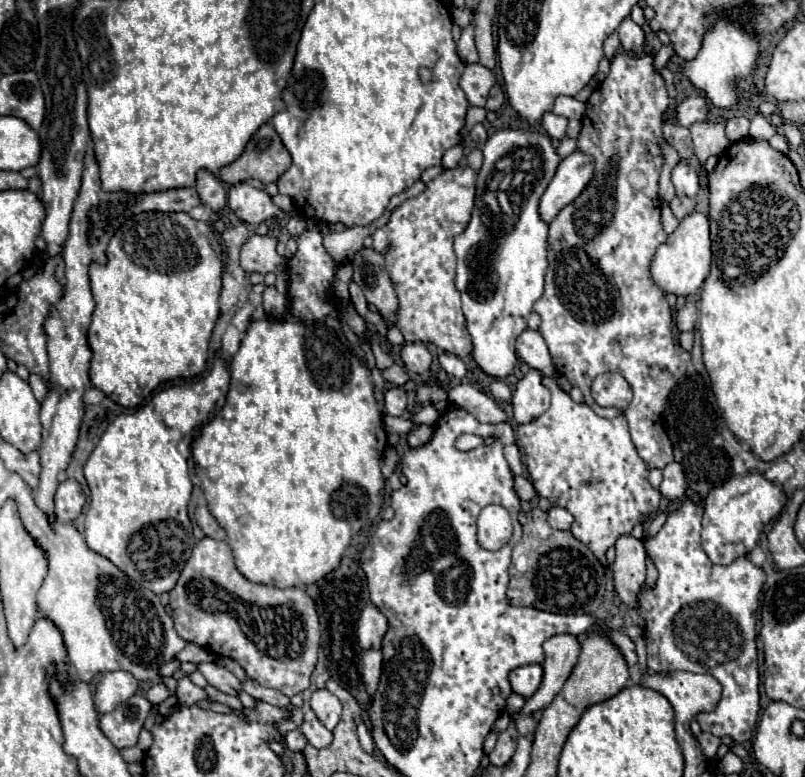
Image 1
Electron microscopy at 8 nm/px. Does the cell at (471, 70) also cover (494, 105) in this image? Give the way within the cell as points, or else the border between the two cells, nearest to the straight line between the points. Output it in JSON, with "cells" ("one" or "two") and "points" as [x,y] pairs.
{"cells":"two","points":[[485,107],[490,91],[495,87],[495,84],[497,84]]}

